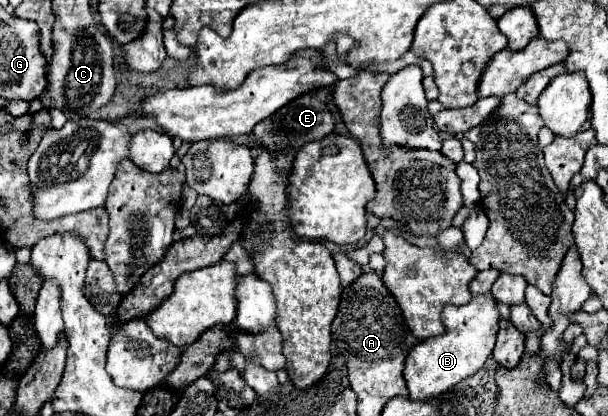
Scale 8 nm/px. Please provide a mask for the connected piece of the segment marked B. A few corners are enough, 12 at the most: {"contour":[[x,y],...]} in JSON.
{"contour":[[493,295],[445,305],[445,335],[405,361],[411,399],[449,391],[489,359],[499,331]]}

